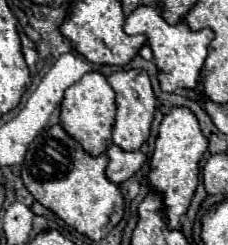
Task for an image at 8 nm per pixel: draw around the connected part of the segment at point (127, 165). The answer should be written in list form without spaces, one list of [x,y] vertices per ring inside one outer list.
[[[112,144],[106,150],[106,154],[110,158],[108,160],[108,168],[106,168],[106,178],[110,182],[114,182],[114,184],[122,184],[124,180],[128,180],[146,162],[146,156],[140,150],[124,152],[116,144]]]

